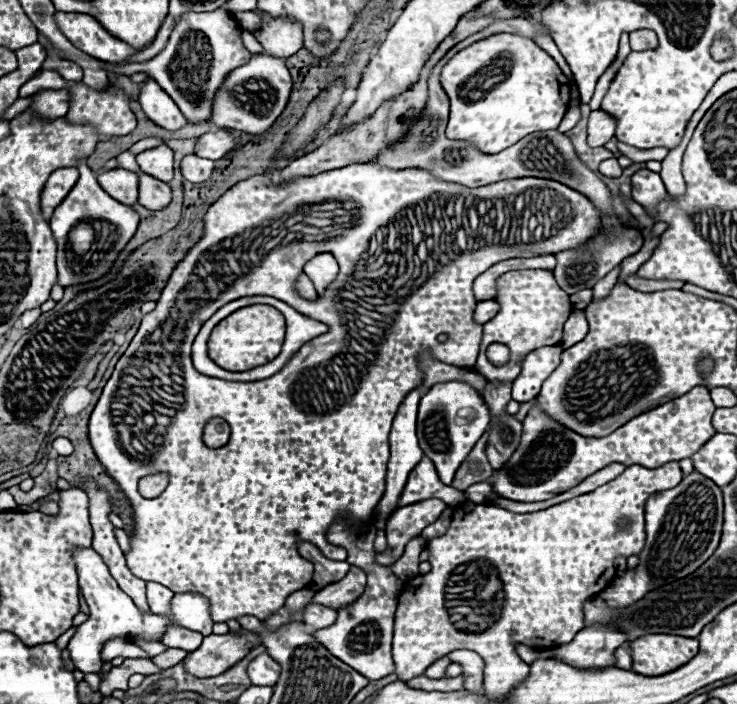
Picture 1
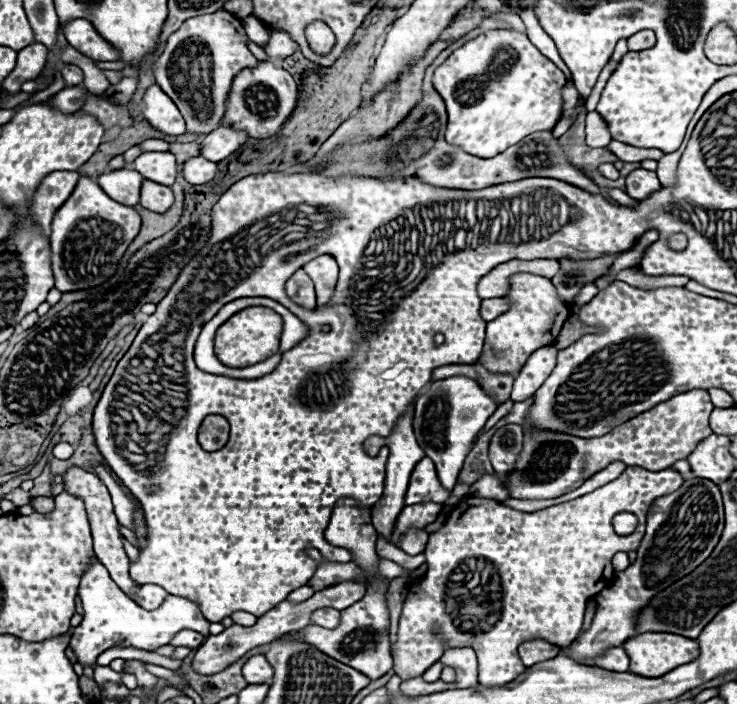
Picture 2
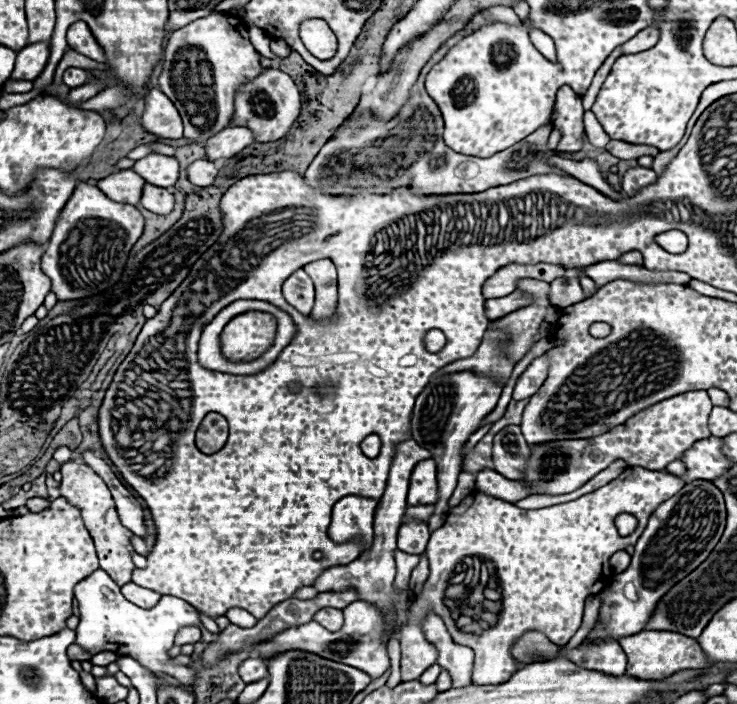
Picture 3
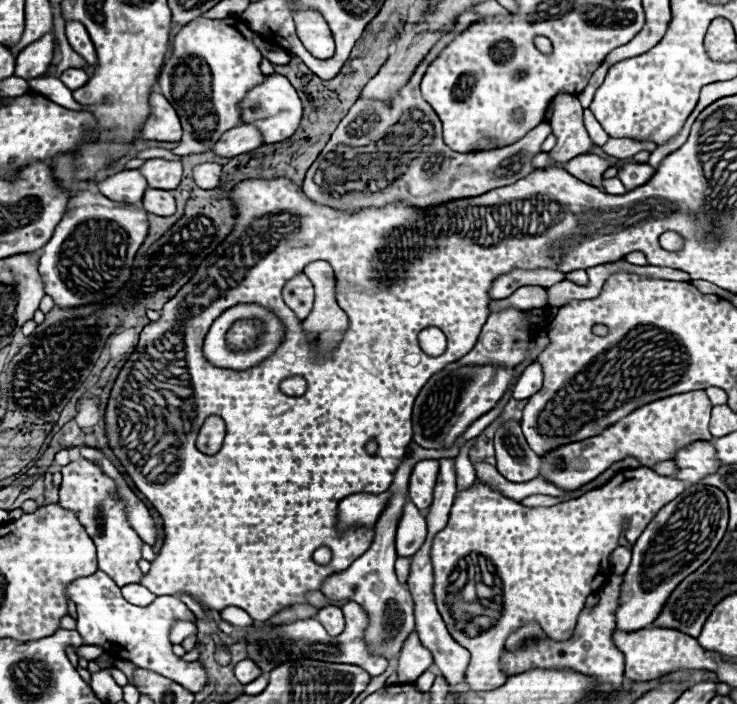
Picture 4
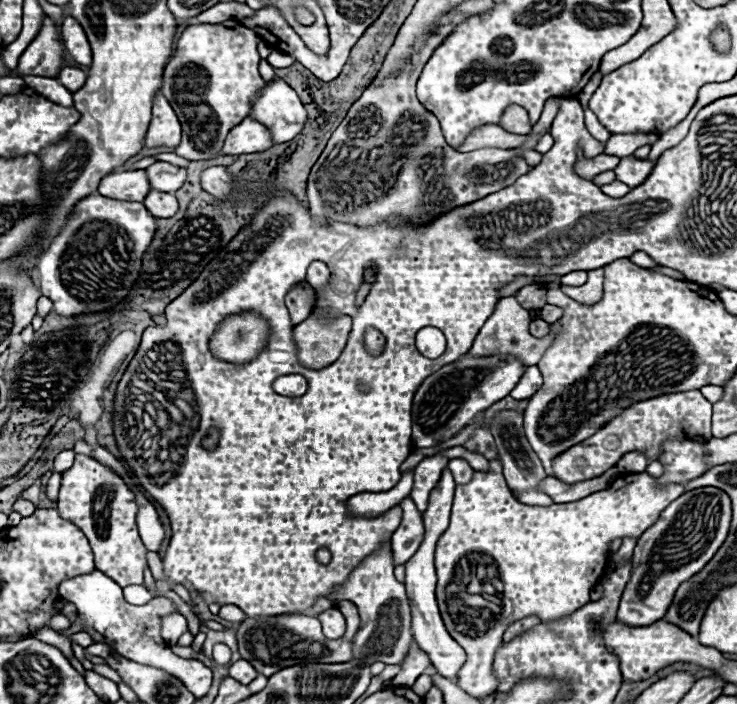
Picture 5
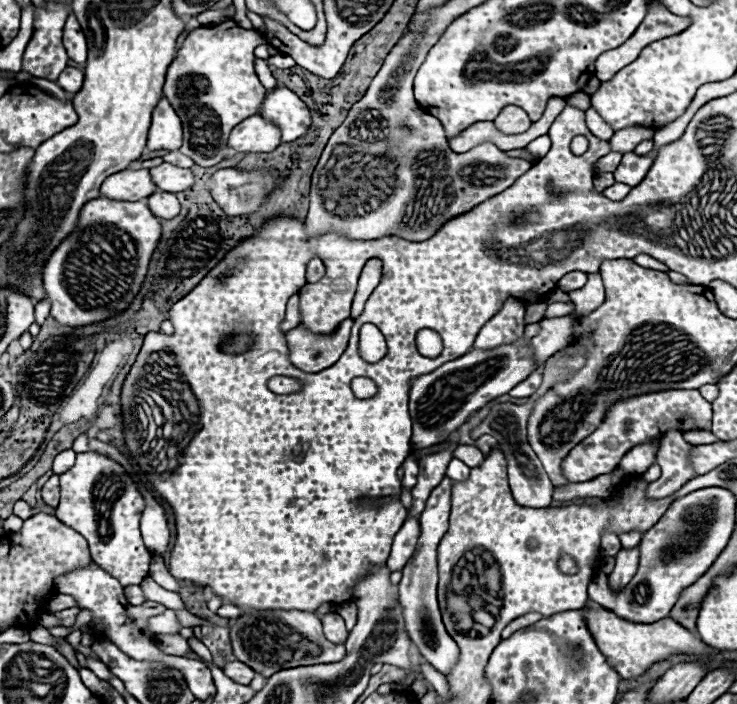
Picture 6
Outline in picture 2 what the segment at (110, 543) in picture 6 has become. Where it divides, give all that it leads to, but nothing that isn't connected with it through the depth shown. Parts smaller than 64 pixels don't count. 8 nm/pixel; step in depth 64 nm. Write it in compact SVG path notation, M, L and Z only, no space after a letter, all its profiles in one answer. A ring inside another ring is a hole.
M70 468L66 472L66 480L64 480L64 490L74 494L74 496L80 496L84 502L86 502L86 512L88 512L88 520L90 520L90 528L92 528L92 536L94 536L94 554L98 556L98 560L108 568L112 580L126 592L126 594L134 594L140 590L140 584L134 582L128 574L128 566L130 566L130 560L124 552L124 546L122 546L122 534L118 530L118 520L114 516L114 510L112 510L112 500L110 500L110 494L108 494L108 488L102 484L102 480L92 474L92 472L86 472L82 468Z

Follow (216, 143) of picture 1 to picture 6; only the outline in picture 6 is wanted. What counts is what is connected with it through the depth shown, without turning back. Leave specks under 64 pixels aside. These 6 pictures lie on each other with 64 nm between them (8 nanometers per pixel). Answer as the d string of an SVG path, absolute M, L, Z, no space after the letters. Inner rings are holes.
M250 116L240 122L228 138L228 148L236 152L272 152L280 144L280 130L262 116Z

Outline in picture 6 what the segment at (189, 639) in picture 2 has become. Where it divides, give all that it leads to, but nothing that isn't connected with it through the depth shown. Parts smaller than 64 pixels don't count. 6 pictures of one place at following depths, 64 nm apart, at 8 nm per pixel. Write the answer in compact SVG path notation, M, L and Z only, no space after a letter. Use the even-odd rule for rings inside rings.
M166 610L164 614L160 616L154 616L150 618L150 628L156 632L156 634L178 634L180 632L180 620L176 616L174 610Z

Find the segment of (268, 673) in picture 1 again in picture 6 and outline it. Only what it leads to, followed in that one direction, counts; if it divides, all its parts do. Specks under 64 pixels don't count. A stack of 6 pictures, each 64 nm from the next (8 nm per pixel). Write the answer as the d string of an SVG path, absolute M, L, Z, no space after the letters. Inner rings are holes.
M234 660L234 662L226 662L224 674L226 674L228 678L232 678L234 682L238 682L238 684L250 684L250 680L254 678L256 672L254 672L250 666L244 666L244 662Z

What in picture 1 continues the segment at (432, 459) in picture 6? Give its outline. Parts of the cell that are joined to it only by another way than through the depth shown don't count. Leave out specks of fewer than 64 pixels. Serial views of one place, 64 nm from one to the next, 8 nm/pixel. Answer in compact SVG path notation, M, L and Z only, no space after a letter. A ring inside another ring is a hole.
M424 456L420 460L420 464L410 472L406 486L400 494L398 506L410 506L410 504L416 504L416 502L422 502L428 498L442 498L450 506L462 504L466 500L464 492L440 482L432 460Z

